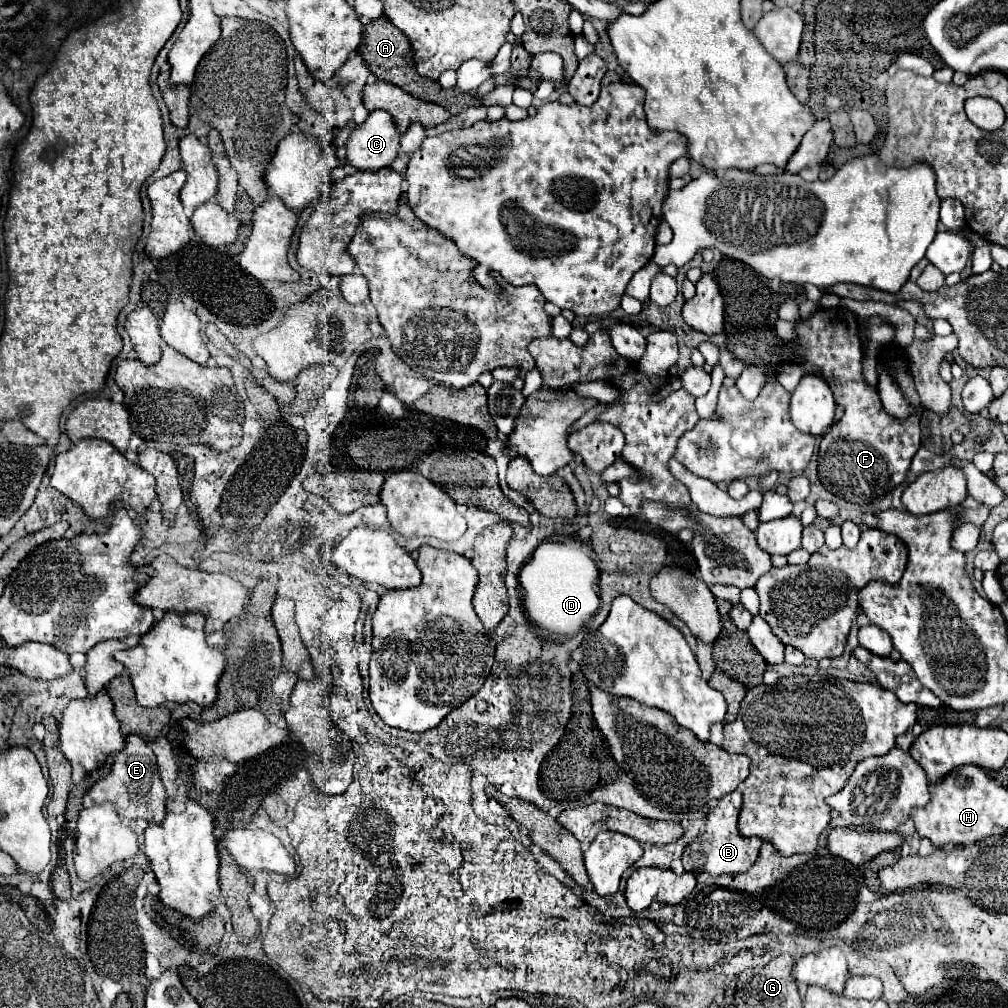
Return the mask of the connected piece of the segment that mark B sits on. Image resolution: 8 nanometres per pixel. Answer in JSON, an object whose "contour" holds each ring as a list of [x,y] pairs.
{"contour":[[[735,789],[733,793],[729,793],[723,799],[719,799],[717,807],[713,807],[709,811],[709,815],[707,815],[707,825],[705,825],[707,829],[705,829],[705,833],[701,833],[697,837],[697,841],[693,841],[685,849],[685,853],[681,857],[685,871],[695,871],[695,873],[707,871],[711,875],[743,873],[743,871],[747,871],[757,861],[761,839],[759,837],[745,839],[739,833],[739,827],[737,827],[739,811],[741,811],[741,791],[739,789]]]}

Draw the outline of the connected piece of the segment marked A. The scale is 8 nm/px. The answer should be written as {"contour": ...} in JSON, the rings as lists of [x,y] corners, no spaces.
{"contour":[[[385,17],[377,19],[377,21],[371,21],[369,25],[365,25],[365,31],[363,31],[363,43],[359,47],[361,51],[361,57],[367,61],[371,73],[379,79],[379,81],[385,81],[385,83],[391,83],[391,85],[397,85],[401,87],[405,93],[417,97],[417,99],[423,99],[423,101],[429,101],[429,103],[435,103],[435,105],[441,105],[445,107],[451,115],[457,115],[461,111],[465,111],[467,107],[479,107],[481,101],[469,93],[461,93],[459,89],[439,89],[439,83],[437,81],[431,81],[431,79],[425,79],[421,77],[419,73],[415,73],[415,55],[413,55],[413,49],[411,45],[407,43],[407,37]]]}

